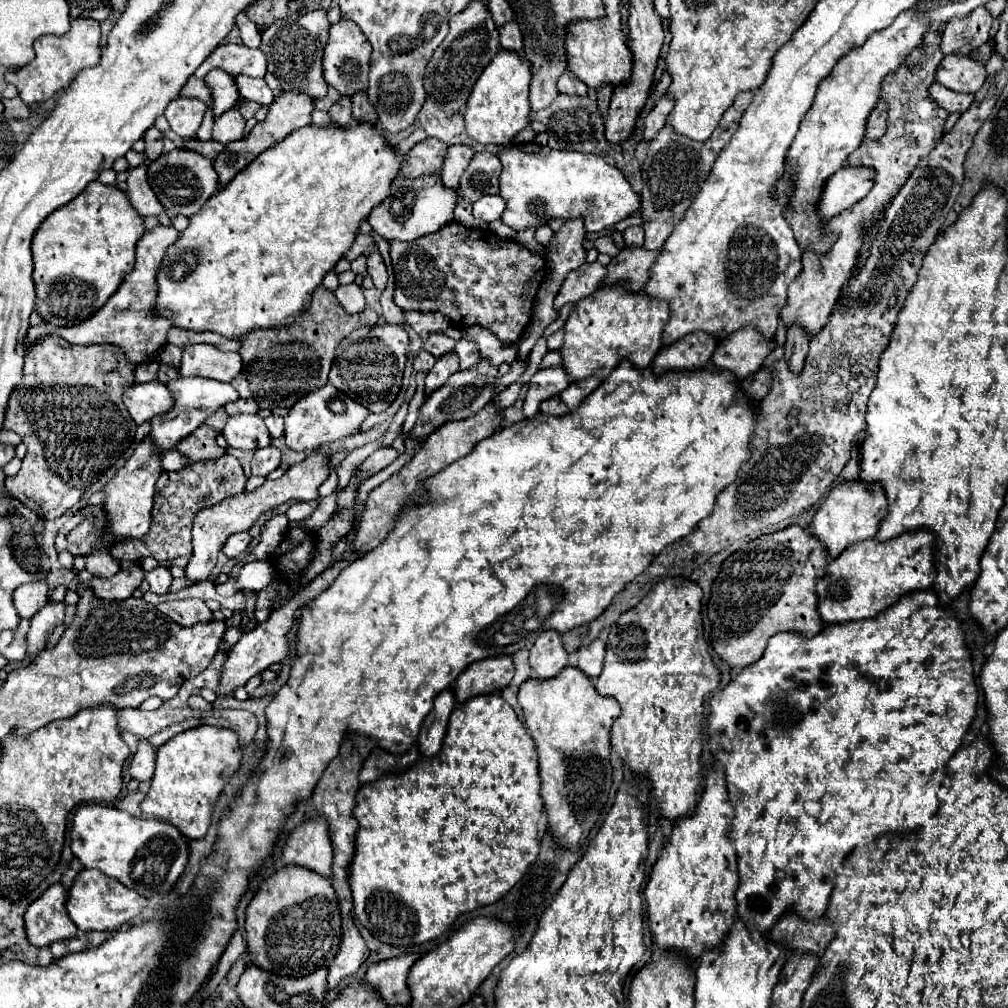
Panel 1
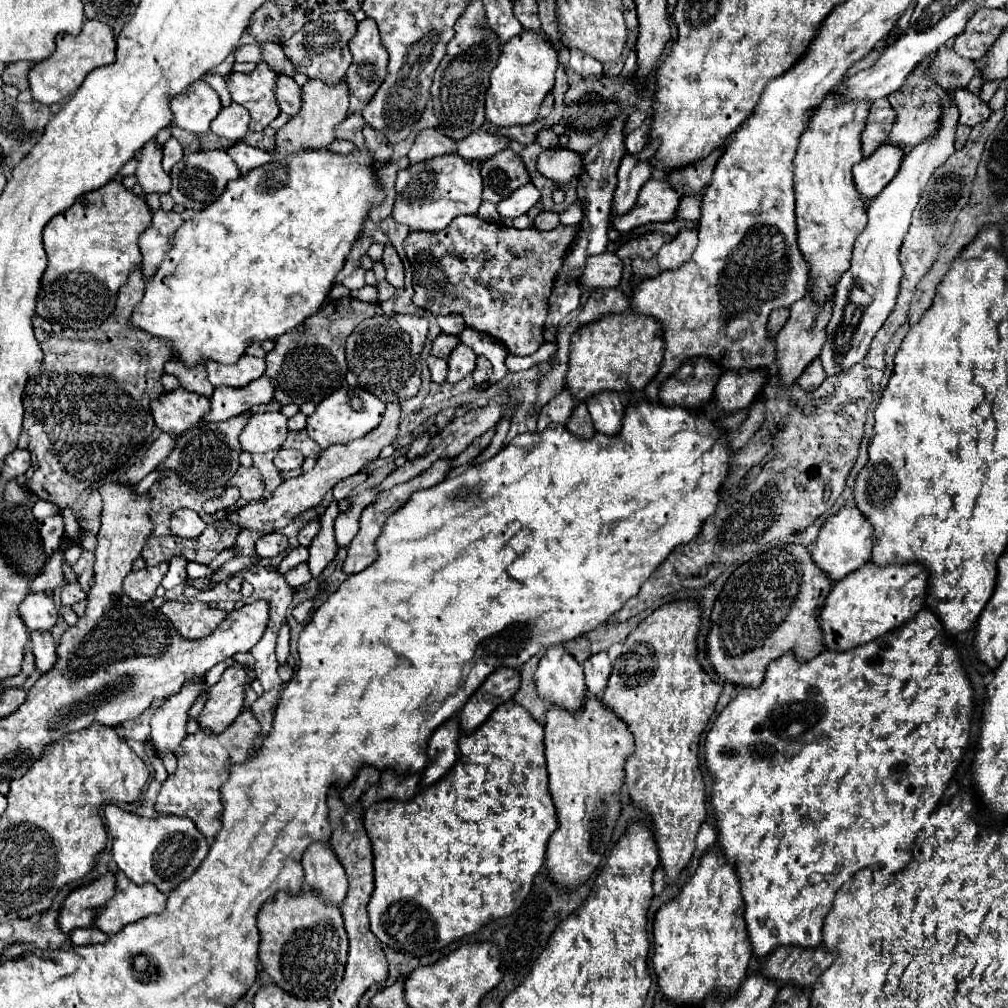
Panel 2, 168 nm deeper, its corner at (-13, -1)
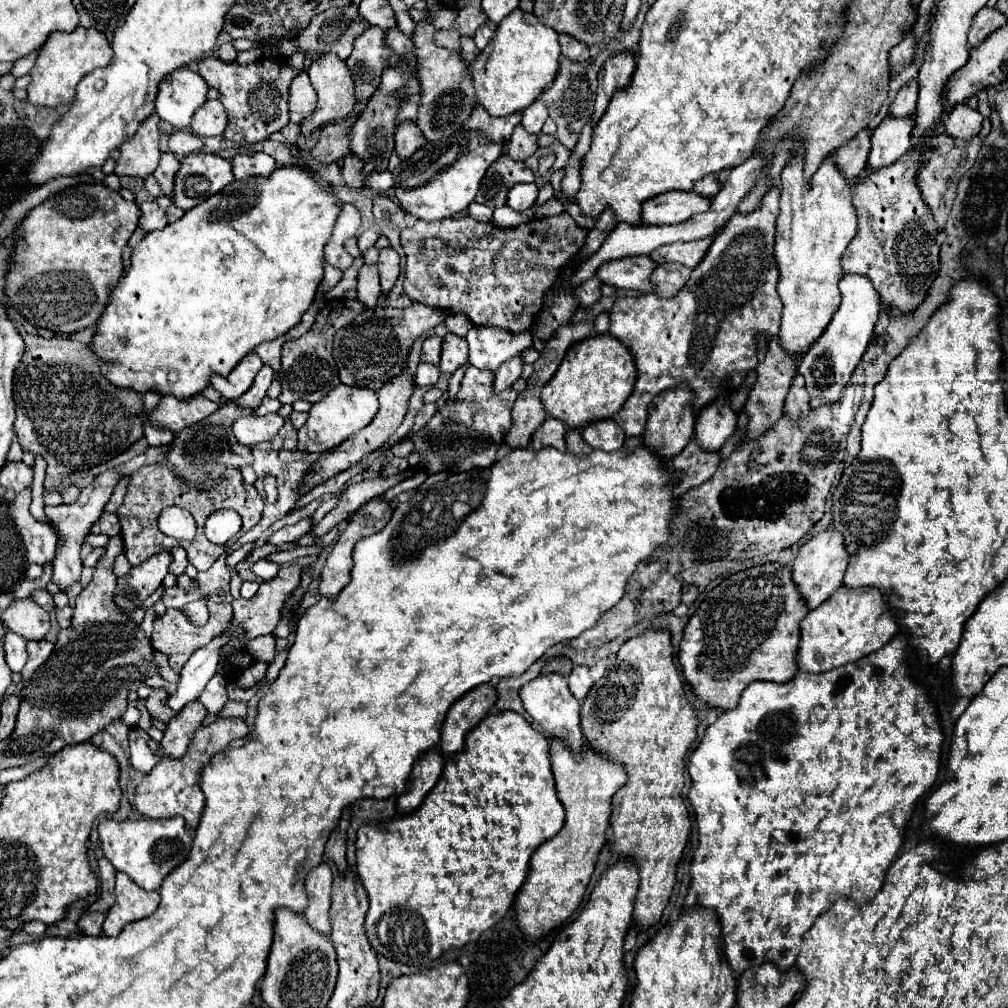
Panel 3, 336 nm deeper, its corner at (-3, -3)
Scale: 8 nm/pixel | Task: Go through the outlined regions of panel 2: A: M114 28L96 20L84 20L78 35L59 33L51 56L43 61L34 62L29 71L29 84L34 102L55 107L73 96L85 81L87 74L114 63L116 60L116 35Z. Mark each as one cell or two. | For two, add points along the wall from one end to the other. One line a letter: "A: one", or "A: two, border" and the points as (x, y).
A: one

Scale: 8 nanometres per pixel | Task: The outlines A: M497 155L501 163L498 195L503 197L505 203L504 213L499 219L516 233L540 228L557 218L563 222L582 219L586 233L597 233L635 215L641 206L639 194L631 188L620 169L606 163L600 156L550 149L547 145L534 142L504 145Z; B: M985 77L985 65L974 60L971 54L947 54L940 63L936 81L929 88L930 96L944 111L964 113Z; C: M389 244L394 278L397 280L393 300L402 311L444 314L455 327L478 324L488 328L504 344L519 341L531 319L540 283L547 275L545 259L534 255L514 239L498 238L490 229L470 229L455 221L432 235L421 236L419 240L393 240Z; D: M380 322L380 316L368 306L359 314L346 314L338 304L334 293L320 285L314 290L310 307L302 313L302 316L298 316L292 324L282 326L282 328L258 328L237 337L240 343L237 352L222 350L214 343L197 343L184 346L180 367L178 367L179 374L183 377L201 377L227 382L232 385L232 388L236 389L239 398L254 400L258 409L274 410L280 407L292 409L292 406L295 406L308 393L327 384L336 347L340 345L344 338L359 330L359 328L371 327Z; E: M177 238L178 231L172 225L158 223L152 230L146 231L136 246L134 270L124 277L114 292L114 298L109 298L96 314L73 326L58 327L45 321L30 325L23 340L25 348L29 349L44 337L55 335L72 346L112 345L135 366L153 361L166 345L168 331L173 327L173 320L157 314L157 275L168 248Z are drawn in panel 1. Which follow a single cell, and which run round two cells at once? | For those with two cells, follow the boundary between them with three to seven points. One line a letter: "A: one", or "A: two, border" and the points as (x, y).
A: one
B: two, border (936, 81), (955, 91), (968, 92), (972, 95)
C: one
D: two, border (236, 352), (239, 354), (242, 364), (239, 372), (229, 383)
E: one

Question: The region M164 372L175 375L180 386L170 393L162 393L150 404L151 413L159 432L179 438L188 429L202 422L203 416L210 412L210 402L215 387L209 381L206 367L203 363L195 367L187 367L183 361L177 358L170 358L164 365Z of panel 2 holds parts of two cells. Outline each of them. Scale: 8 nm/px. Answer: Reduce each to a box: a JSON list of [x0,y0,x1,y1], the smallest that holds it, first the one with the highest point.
[[164,358,215,398],[150,386,210,438]]

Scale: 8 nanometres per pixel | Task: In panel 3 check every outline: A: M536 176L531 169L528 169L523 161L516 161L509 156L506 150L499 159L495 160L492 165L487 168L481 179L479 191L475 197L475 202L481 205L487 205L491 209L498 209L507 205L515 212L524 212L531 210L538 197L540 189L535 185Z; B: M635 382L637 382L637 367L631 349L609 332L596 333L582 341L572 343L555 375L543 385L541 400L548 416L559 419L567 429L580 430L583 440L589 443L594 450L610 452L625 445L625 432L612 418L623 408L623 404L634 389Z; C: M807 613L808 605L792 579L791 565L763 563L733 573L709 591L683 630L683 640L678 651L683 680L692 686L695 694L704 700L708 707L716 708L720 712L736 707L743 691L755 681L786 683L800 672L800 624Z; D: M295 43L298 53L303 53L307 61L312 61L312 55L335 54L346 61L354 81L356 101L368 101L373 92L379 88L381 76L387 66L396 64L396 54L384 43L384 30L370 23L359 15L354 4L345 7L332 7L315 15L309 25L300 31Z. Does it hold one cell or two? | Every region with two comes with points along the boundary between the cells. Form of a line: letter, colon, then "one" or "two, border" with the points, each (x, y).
A: two, border (533, 182), (515, 184), (506, 194), (506, 204)
B: two, border (611, 418), (593, 420), (580, 430)
C: one
D: two, border (370, 25), (354, 39), (350, 54), (346, 60)

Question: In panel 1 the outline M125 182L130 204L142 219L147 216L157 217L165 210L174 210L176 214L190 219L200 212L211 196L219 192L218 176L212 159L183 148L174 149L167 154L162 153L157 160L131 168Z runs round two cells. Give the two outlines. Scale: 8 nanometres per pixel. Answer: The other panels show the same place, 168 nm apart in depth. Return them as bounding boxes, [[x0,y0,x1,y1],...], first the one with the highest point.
[[146,149,219,219],[125,164,165,219]]

